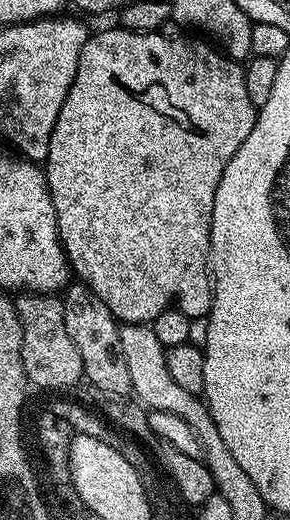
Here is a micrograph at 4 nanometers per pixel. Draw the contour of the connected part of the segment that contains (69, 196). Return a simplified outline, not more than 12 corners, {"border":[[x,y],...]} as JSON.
{"border":[[93,32],[46,162],[117,322],[212,312],[256,122],[207,40]]}

